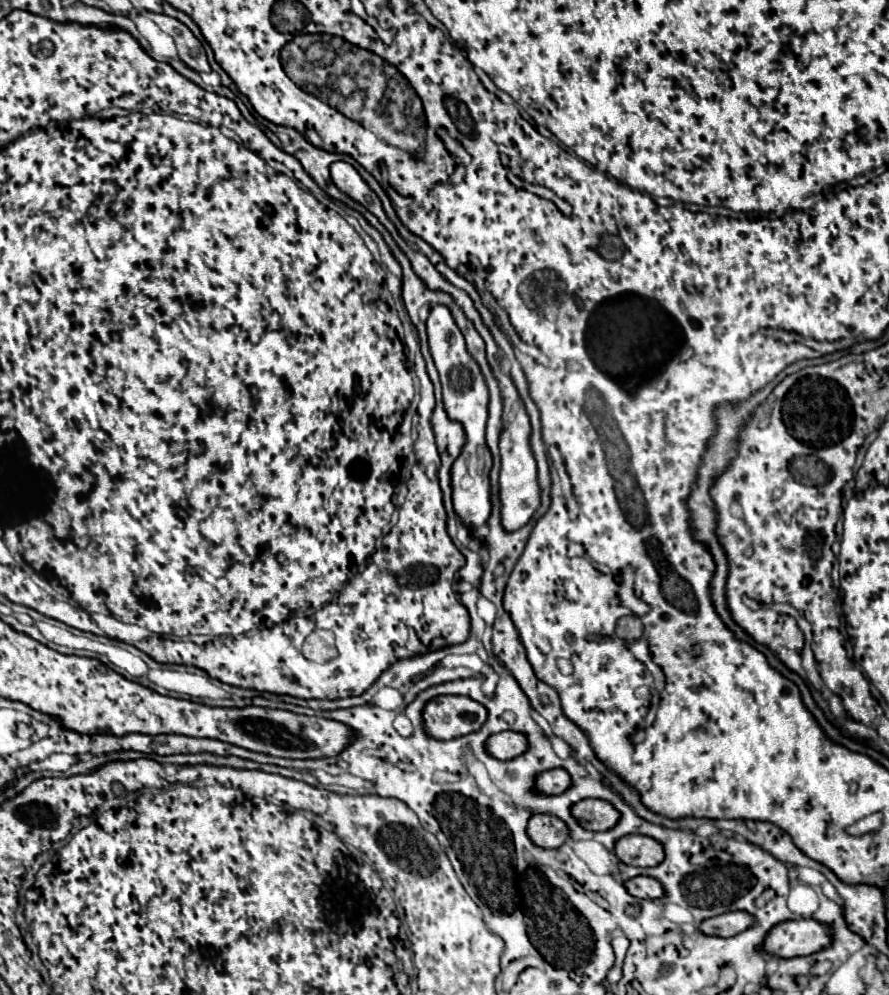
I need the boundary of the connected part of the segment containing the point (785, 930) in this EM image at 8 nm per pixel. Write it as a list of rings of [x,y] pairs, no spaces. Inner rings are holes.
[[[799,919],[783,921],[769,929],[761,951],[779,959],[791,959],[821,951],[827,943],[831,943],[831,931],[827,931],[827,925],[817,923],[815,919]]]

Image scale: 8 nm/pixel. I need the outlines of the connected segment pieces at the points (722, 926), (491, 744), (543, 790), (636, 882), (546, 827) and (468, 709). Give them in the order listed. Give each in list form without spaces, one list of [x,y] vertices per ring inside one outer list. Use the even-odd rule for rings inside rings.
[[[731,911],[731,913],[723,913],[723,915],[701,921],[699,931],[705,935],[733,937],[733,935],[745,931],[747,927],[751,927],[751,923],[753,923],[753,917],[747,915],[745,911]]]
[[[501,731],[501,733],[489,735],[489,739],[485,741],[485,749],[495,759],[507,761],[521,755],[527,749],[527,739],[525,735],[519,735],[515,731]]]
[[[551,769],[543,771],[541,775],[535,777],[535,789],[541,795],[561,795],[571,783],[571,777],[567,775],[565,769]]]
[[[633,877],[629,881],[625,881],[625,889],[639,899],[661,899],[663,897],[663,887],[657,879],[651,877]]]
[[[545,813],[531,815],[529,825],[527,825],[527,835],[541,849],[557,849],[569,839],[565,823]]]
[[[439,695],[423,707],[423,727],[431,739],[455,739],[473,733],[485,719],[485,707],[461,695]]]

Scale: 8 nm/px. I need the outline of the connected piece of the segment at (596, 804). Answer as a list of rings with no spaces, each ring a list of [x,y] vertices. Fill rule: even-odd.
[[[581,799],[571,807],[571,815],[587,831],[607,831],[619,821],[619,811],[601,799]]]

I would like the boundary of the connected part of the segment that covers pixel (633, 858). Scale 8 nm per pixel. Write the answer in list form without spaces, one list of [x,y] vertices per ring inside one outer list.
[[[625,835],[615,843],[615,855],[621,863],[633,867],[655,867],[665,853],[659,841],[645,835]]]

